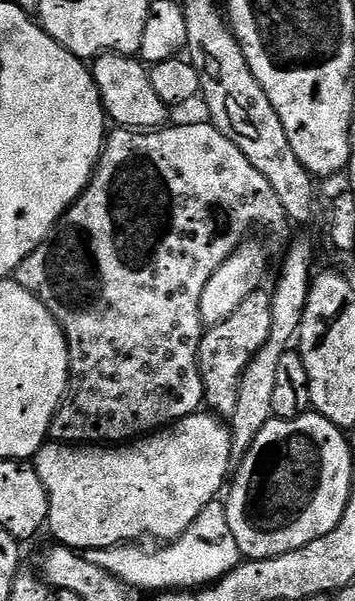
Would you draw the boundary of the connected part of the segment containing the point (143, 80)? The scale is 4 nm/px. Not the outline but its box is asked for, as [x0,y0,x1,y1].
[90,52,169,131]

